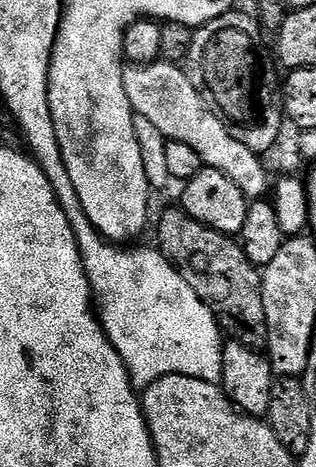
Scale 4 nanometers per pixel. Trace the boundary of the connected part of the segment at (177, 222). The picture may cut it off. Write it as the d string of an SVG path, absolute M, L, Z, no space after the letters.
M183 208L168 210L156 226L156 242L164 259L210 308L221 331L231 341L251 350L263 351L268 345L266 308L262 305L261 271L248 261L235 237L218 232L190 217Z

